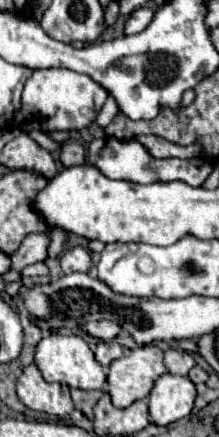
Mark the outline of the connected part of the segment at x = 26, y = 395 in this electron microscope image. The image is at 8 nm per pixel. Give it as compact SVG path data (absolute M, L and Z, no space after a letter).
M35 363L27 365L17 379L17 397L25 407L47 415L67 417L73 411L69 387L61 387L59 383L47 383Z

